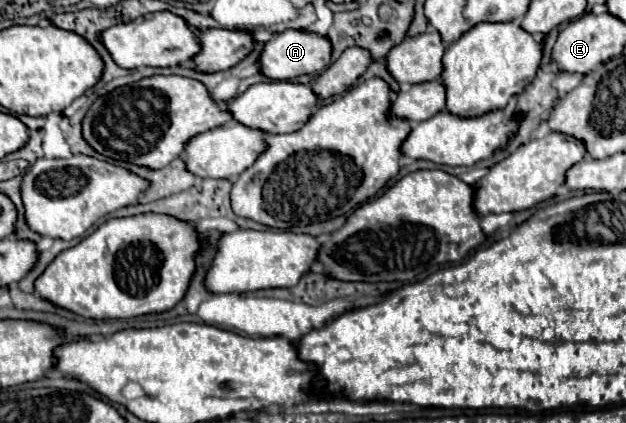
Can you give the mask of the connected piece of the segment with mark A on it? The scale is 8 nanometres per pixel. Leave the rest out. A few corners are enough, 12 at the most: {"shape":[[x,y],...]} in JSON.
{"shape":[[286,29],[258,55],[272,81],[330,65],[326,37]]}

